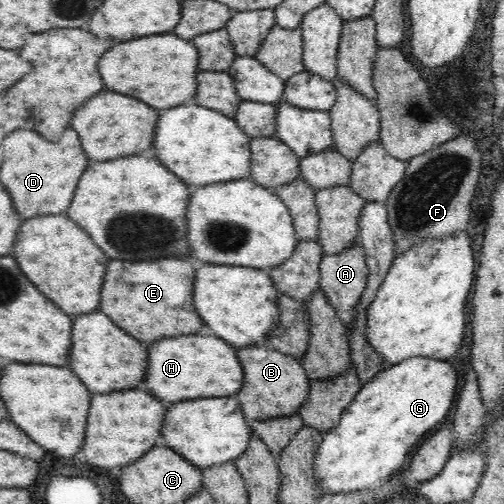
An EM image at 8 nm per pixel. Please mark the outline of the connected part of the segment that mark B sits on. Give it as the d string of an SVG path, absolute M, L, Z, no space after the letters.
M265 345L236 348L244 380L241 389L235 394L246 420L266 420L274 417L289 417L299 414L300 408L309 395L309 380L302 361L292 355L269 349Z

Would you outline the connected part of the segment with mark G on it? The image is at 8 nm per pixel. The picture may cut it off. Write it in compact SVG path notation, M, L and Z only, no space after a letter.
M412 356L412 358L402 360L402 362L392 365L390 368L381 370L370 382L363 384L362 388L357 392L357 395L354 396L350 404L342 411L339 423L329 431L321 434L321 443L314 452L313 475L317 482L319 482L321 494L332 496L332 494L346 494L346 492L375 488L385 479L393 477L404 470L407 462L410 460L410 456L422 444L423 440L430 436L436 423L444 420L447 414L452 415L454 400L457 397L456 388L458 388L458 374L456 373L456 368L452 365L452 360L434 359L430 356Z

